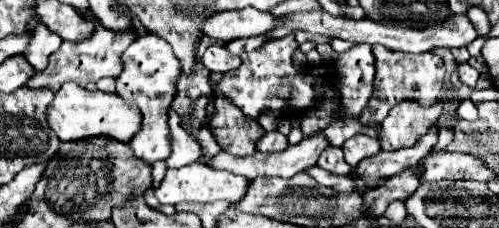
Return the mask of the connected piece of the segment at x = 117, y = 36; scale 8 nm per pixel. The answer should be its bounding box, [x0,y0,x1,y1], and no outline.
[25,27,137,93]

